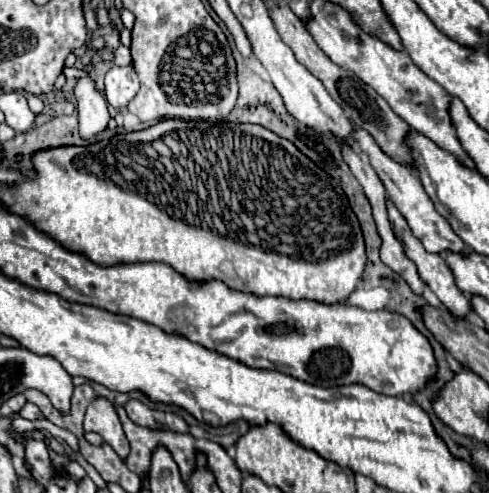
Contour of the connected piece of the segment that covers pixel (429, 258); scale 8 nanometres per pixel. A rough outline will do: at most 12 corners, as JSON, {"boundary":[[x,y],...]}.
{"boundary":[[388,201],[390,223],[422,281],[454,317],[472,311],[444,257],[428,253]]}

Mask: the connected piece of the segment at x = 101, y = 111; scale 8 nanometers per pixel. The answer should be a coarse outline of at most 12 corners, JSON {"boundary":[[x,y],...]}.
{"boundary":[[90,77],[74,87],[80,137],[90,139],[106,129],[106,99]]}

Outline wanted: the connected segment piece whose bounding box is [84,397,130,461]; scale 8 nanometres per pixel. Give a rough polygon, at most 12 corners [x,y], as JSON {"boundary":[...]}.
{"boundary":[[106,397],[90,403],[84,429],[126,461],[128,439],[114,405]]}

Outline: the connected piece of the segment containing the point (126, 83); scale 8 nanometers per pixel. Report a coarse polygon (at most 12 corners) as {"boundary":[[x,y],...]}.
{"boundary":[[112,66],[106,73],[106,99],[124,109],[138,93],[133,67]]}

